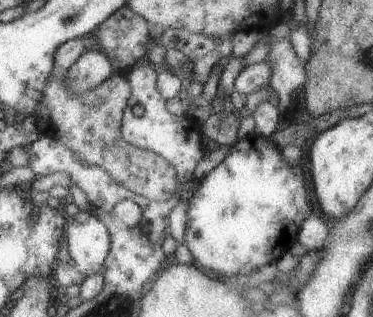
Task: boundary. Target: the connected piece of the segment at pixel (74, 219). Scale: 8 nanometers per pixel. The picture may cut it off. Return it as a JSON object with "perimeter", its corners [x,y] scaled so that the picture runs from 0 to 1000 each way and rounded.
{"perimeter":[[[236,666],[177,678],[174,697],[177,763],[201,842],[228,874],[273,858],[300,767],[287,713]]]}

